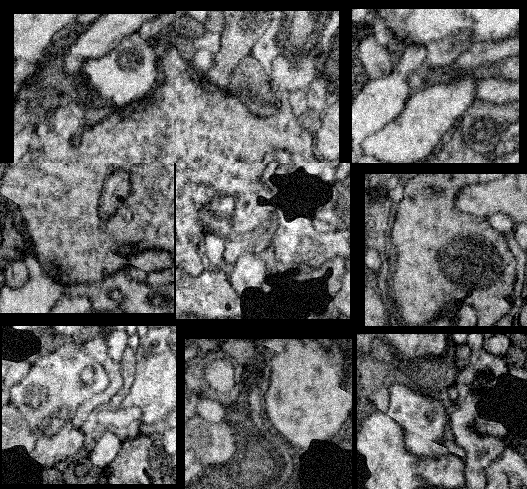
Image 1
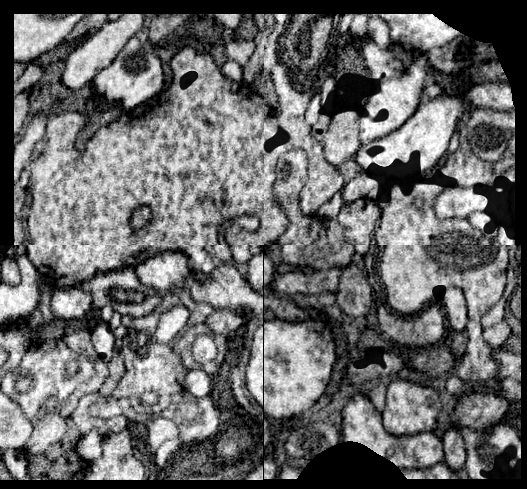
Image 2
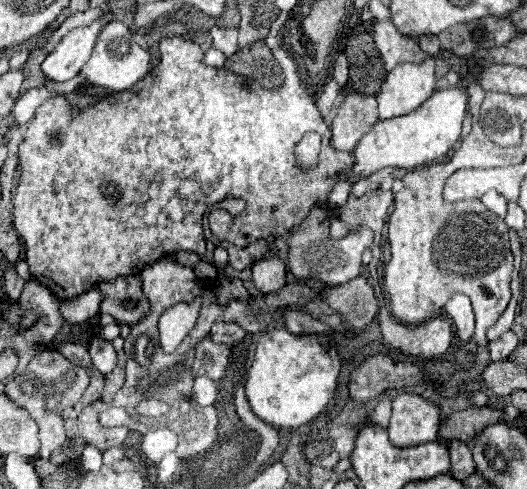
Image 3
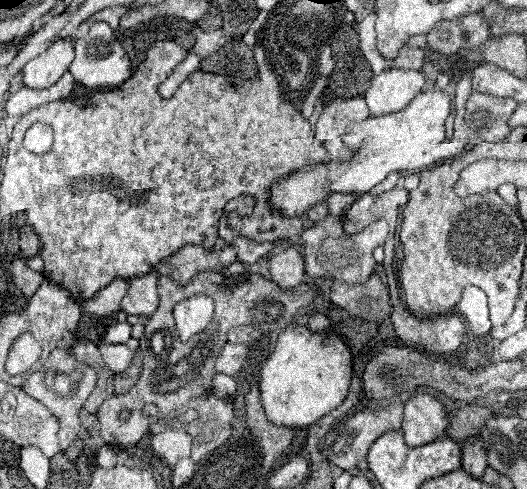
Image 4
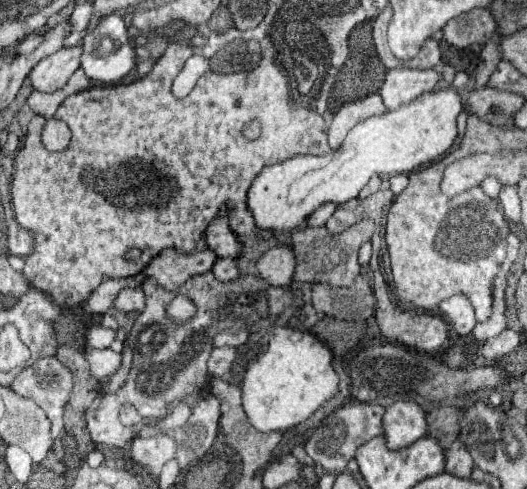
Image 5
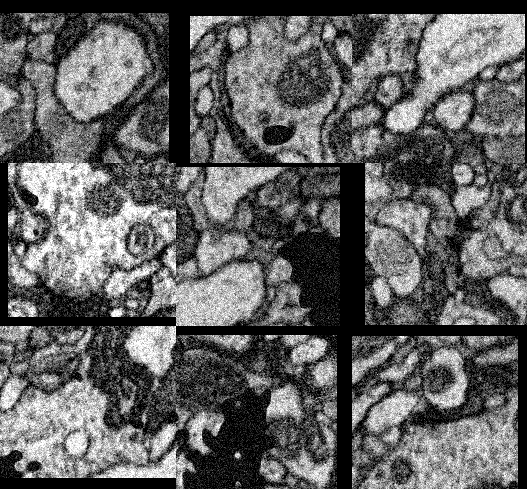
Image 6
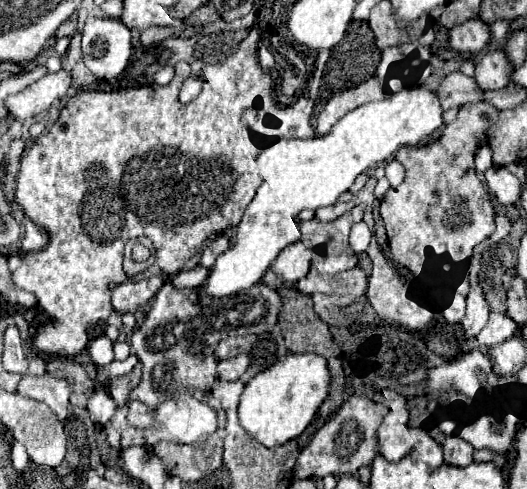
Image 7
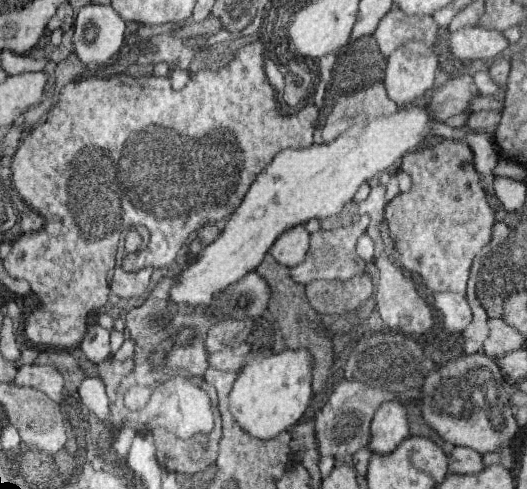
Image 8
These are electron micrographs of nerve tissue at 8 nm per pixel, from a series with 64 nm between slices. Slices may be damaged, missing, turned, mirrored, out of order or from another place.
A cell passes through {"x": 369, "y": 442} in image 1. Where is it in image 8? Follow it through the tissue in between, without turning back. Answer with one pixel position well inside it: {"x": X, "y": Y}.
{"x": 408, "y": 479}

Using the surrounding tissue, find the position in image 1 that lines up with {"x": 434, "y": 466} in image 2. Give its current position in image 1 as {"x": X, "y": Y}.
{"x": 455, "y": 488}

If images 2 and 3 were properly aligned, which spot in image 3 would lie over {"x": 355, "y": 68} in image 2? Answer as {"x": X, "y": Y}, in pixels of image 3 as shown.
{"x": 367, "y": 55}

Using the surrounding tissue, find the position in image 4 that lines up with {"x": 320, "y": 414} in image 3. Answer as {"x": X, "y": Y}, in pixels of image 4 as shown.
{"x": 334, "y": 412}

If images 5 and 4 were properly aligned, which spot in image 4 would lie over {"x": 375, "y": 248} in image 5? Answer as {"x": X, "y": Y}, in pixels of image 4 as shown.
{"x": 389, "y": 246}

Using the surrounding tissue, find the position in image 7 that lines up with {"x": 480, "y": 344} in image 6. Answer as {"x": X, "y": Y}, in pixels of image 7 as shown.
{"x": 144, "y": 19}

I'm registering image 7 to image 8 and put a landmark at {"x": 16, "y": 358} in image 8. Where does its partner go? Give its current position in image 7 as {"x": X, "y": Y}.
{"x": 22, "y": 368}

